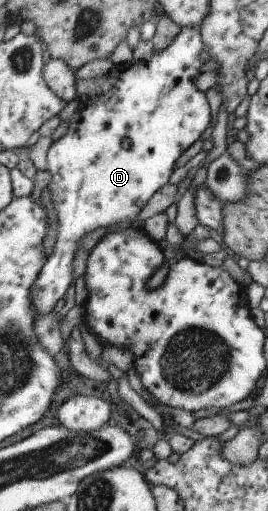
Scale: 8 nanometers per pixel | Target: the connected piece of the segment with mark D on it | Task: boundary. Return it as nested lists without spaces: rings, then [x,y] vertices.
[[[183,27],[180,30],[174,41],[171,41],[171,45],[168,46],[162,53],[155,53],[147,61],[139,61],[128,63],[123,66],[117,66],[111,73],[99,77],[99,79],[89,79],[89,81],[78,81],[78,96],[79,96],[79,108],[71,117],[71,127],[68,132],[57,141],[54,142],[51,151],[49,152],[49,171],[52,173],[51,195],[53,195],[53,203],[59,211],[59,241],[57,241],[57,249],[55,249],[55,255],[46,262],[44,266],[44,272],[41,274],[40,280],[37,281],[35,289],[33,289],[33,303],[35,303],[35,309],[39,311],[39,317],[44,318],[51,313],[55,313],[55,305],[59,305],[59,301],[66,300],[66,298],[72,294],[73,287],[75,285],[75,259],[77,259],[77,253],[85,241],[87,235],[95,233],[97,229],[111,229],[115,225],[121,225],[123,221],[135,221],[141,211],[151,203],[151,199],[169,183],[171,175],[173,175],[173,169],[177,165],[177,159],[181,157],[183,151],[187,151],[193,143],[199,141],[199,137],[207,127],[209,127],[209,121],[211,121],[211,109],[209,109],[209,101],[207,101],[207,95],[197,87],[197,79],[199,79],[199,67],[203,61],[201,61],[201,53],[205,49],[204,36],[200,32],[200,27]]]

